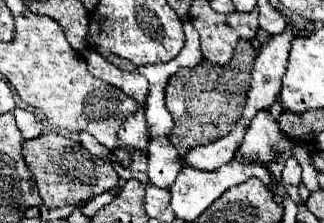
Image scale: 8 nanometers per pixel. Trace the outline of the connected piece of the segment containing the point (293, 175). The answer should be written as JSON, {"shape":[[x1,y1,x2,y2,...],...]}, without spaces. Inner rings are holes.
{"shape":[[288,159,284,163,284,171,282,171,282,183,284,185,300,185,302,181,302,167,296,163,296,159]]}

